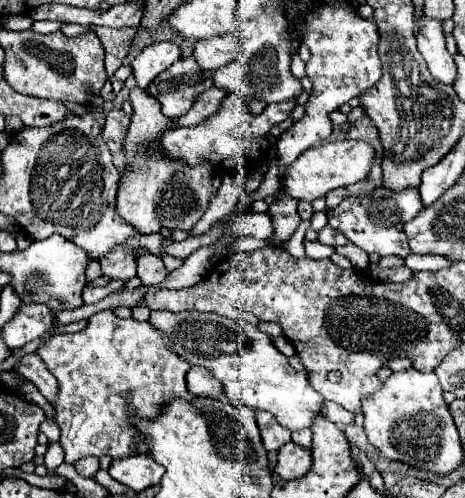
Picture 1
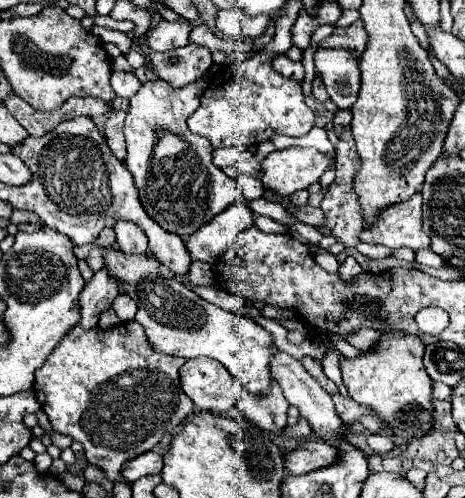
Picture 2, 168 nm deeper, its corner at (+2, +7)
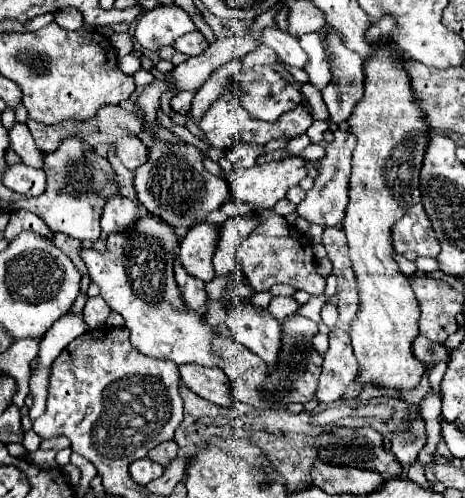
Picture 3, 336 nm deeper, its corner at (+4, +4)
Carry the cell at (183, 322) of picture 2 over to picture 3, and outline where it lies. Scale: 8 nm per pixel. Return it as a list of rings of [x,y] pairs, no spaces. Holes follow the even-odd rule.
[[[147,213],[137,219],[125,233],[111,233],[105,239],[105,249],[95,251],[81,247],[79,255],[85,261],[91,281],[99,285],[101,297],[107,305],[125,319],[125,327],[131,331],[131,343],[149,357],[169,359],[177,365],[197,363],[217,367],[219,359],[213,355],[213,337],[221,327],[211,327],[201,315],[189,311],[181,303],[173,267],[177,257],[179,239],[171,225],[161,217]]]

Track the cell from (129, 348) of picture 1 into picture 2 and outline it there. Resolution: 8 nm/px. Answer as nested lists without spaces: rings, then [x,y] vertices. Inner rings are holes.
[[[135,320],[121,322],[107,330],[99,326],[89,330],[75,326],[71,336],[67,336],[67,340],[63,340],[63,344],[59,344],[59,348],[55,348],[55,352],[51,352],[51,356],[35,372],[33,388],[53,430],[81,442],[87,462],[103,468],[111,482],[125,482],[119,474],[121,466],[133,456],[151,450],[163,434],[171,434],[183,422],[183,416],[193,412],[189,396],[179,386],[179,368],[183,364],[185,358],[155,352],[143,332],[143,326]]]

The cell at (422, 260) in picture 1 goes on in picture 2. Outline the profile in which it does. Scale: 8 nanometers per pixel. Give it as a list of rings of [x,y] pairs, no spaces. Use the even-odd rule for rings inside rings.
[[[423,248],[423,250],[417,250],[415,252],[417,256],[417,262],[425,264],[425,266],[433,266],[433,268],[441,268],[445,262],[441,260],[441,256],[437,256],[435,252],[431,252],[429,248]]]

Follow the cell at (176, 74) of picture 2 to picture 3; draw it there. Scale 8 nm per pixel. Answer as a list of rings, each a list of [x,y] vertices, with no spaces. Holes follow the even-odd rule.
[[[193,31],[193,33],[187,33],[187,35],[183,35],[181,39],[177,39],[175,49],[181,51],[181,53],[187,53],[187,55],[191,55],[191,57],[195,57],[195,55],[201,55],[201,51],[205,51],[207,45],[209,45],[209,43],[207,43],[207,39],[203,37],[203,33],[201,33],[201,31]]]

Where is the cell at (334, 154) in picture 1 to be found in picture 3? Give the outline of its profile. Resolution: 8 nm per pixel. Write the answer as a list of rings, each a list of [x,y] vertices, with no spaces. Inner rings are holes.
[[[287,157],[283,161],[267,161],[267,163],[261,163],[261,165],[253,165],[249,169],[233,169],[233,171],[225,173],[225,177],[229,181],[231,195],[235,197],[235,201],[249,203],[257,211],[271,209],[277,201],[285,199],[287,189],[297,185],[305,175],[307,175],[305,161],[301,157]]]

